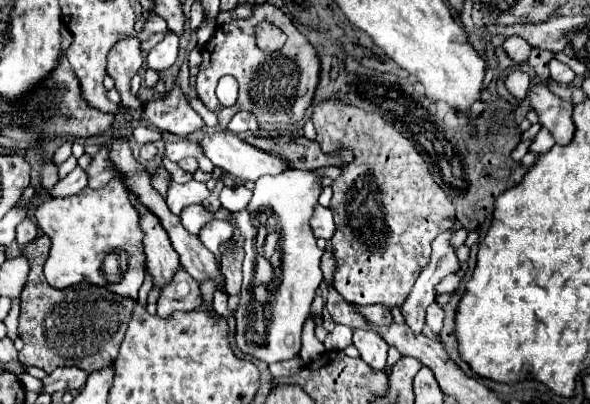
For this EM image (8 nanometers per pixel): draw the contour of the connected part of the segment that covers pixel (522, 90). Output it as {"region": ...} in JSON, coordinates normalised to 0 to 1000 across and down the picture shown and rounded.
{"region":[[[869,171],[856,196],[856,215],[869,235],[876,260],[883,260],[886,245],[893,240],[897,215],[900,215],[900,191],[897,191],[897,181],[890,181],[883,171]]]}

